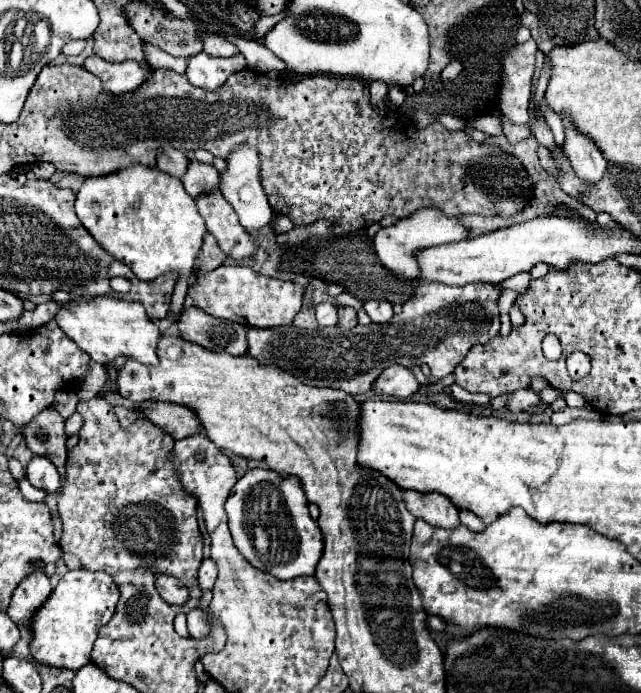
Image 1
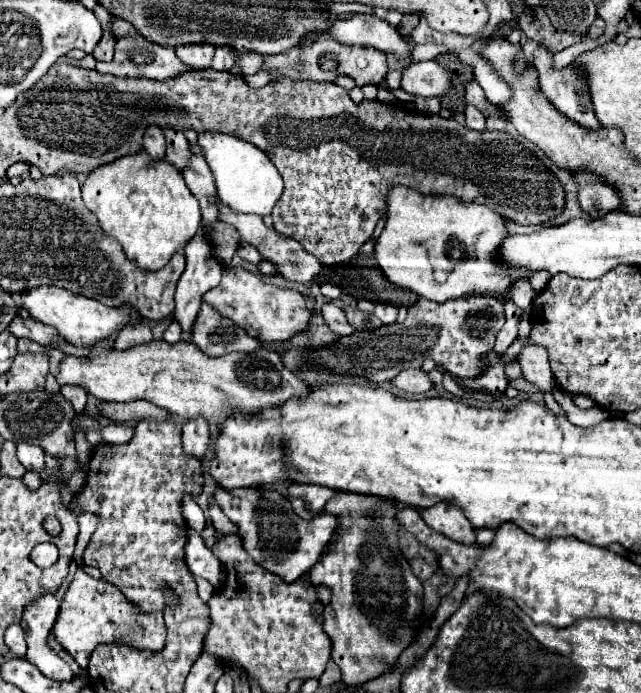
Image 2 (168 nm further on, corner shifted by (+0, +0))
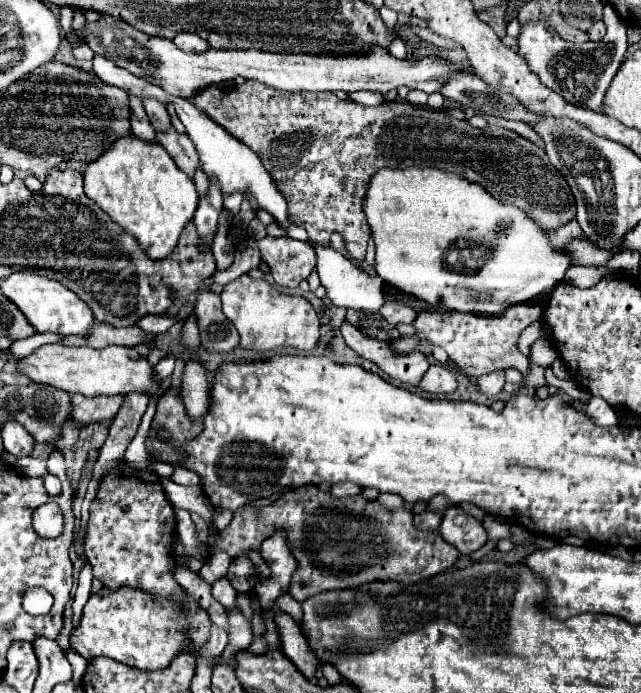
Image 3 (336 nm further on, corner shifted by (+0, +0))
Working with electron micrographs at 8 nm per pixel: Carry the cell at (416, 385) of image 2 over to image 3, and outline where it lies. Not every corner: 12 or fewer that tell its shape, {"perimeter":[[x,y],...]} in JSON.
{"perimeter":[[432,365],[418,387],[436,395],[458,389],[448,367]]}

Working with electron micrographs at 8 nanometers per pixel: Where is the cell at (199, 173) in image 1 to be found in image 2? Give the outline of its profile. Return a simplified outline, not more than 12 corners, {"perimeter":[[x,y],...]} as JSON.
{"perimeter":[[164,129],[168,149],[166,161],[178,171],[192,157],[182,131]]}

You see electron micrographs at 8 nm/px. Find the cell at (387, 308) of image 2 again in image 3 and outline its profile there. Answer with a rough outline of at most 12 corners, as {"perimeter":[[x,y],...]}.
{"perimeter":[[386,301],[379,311],[390,325],[414,323],[418,311],[410,305]]}

